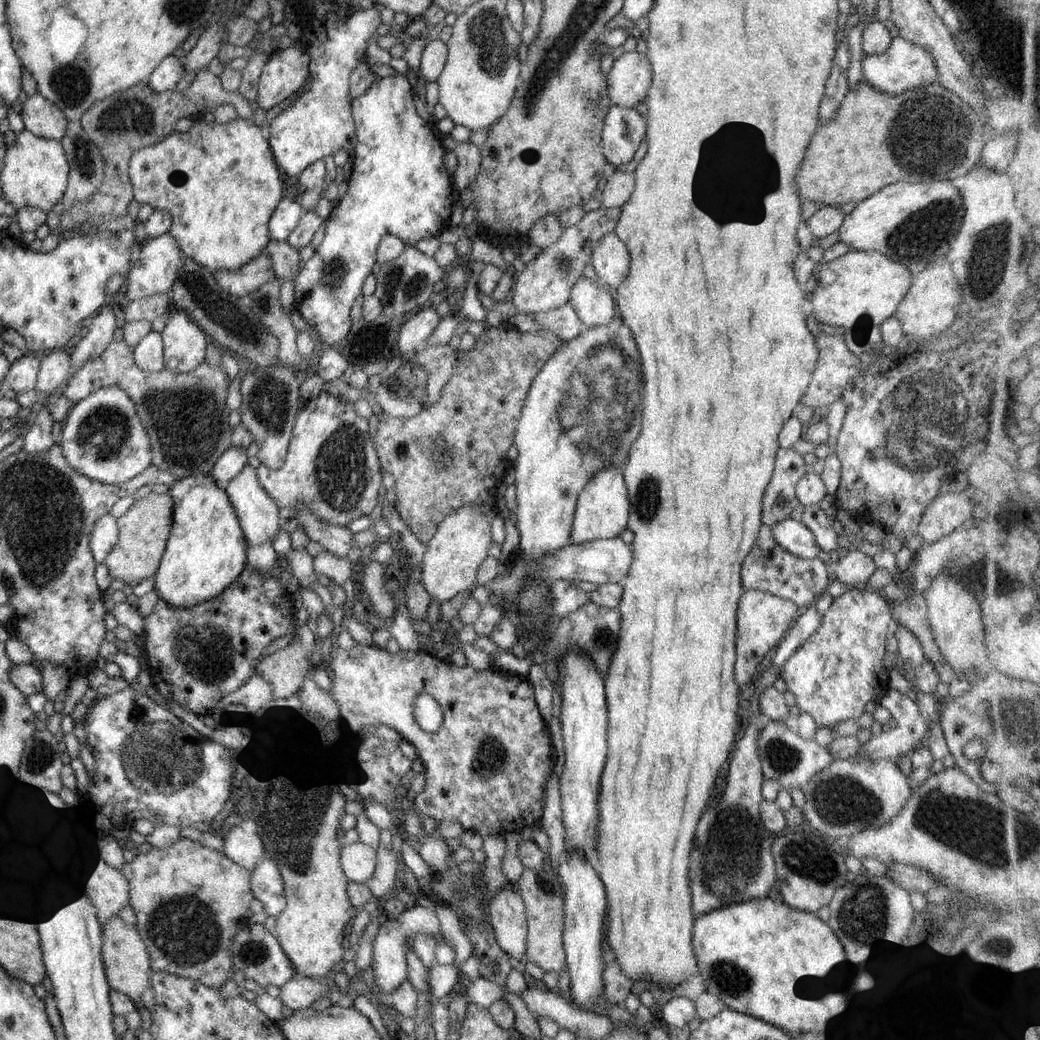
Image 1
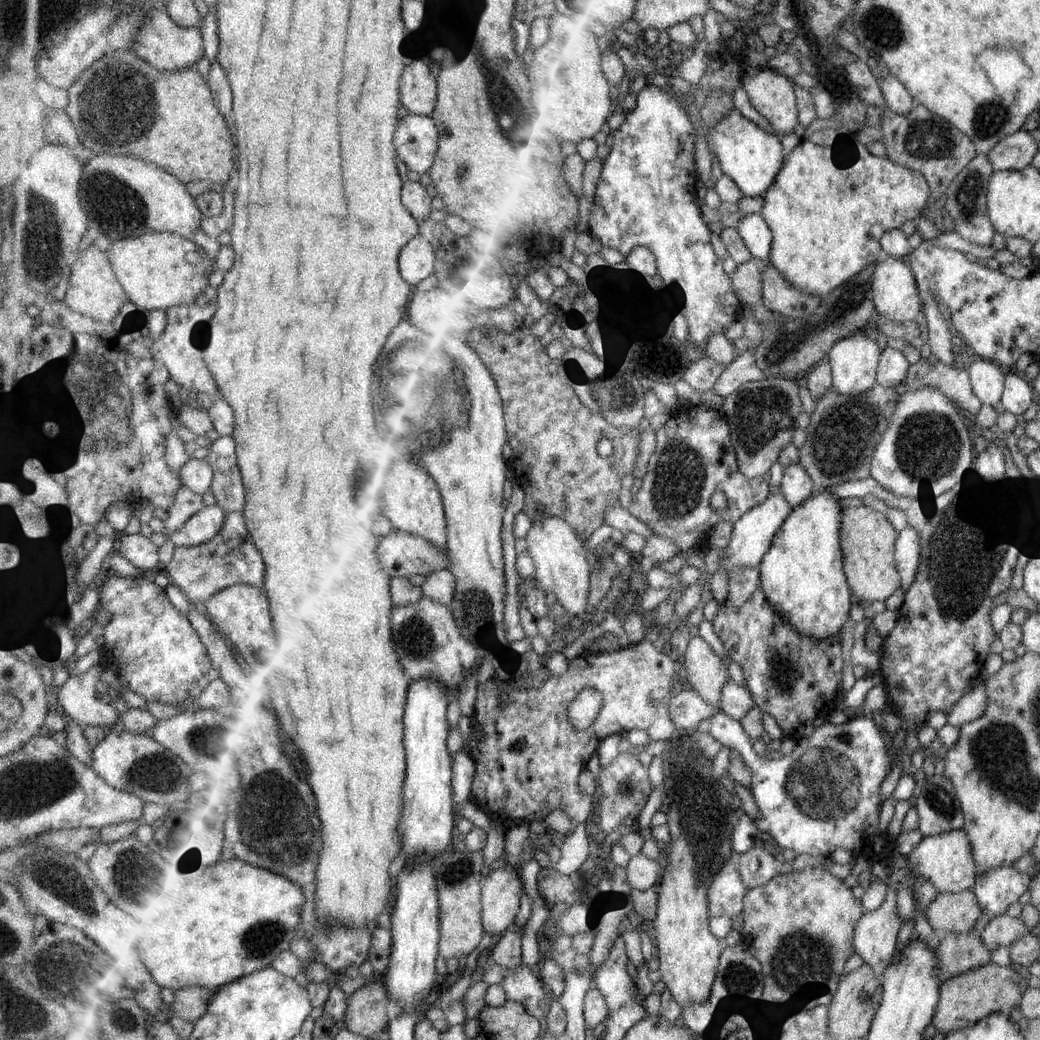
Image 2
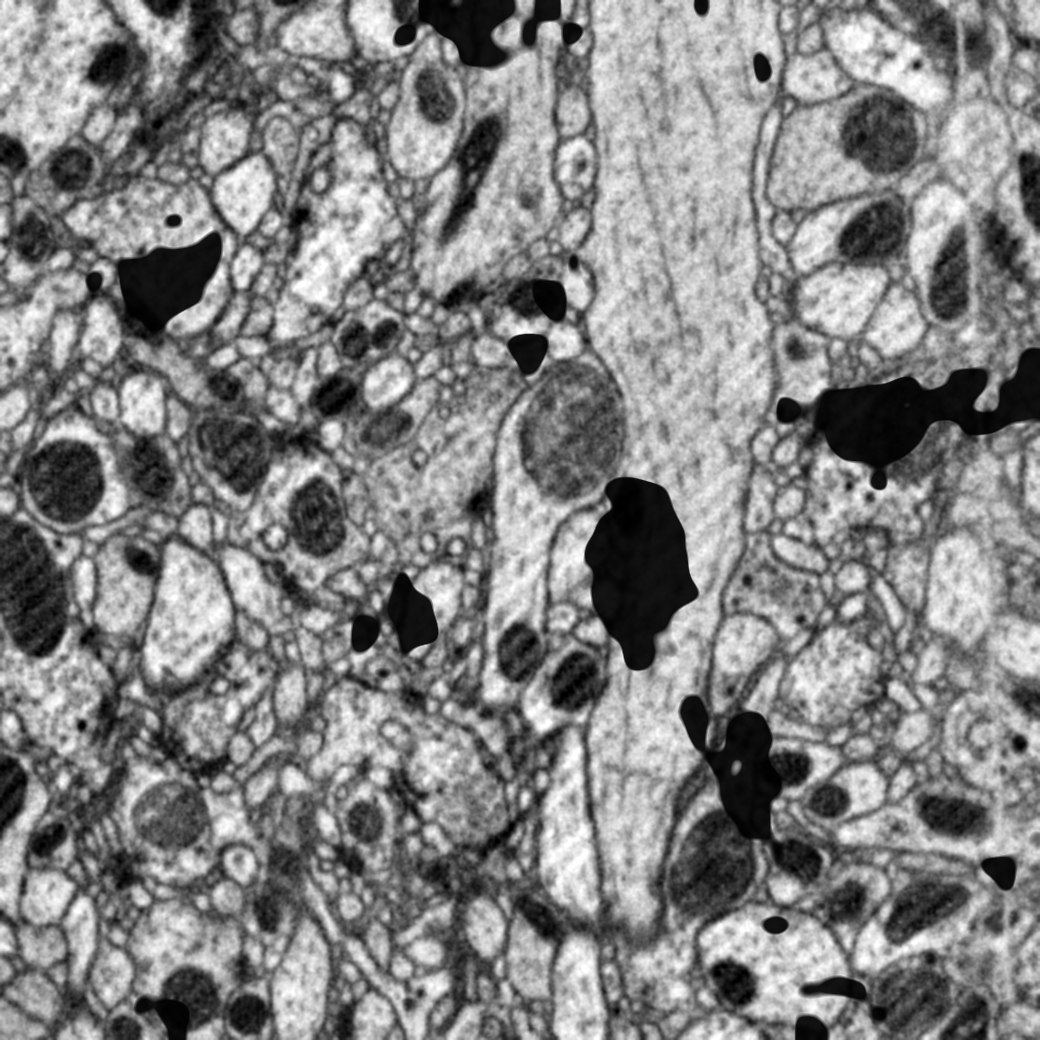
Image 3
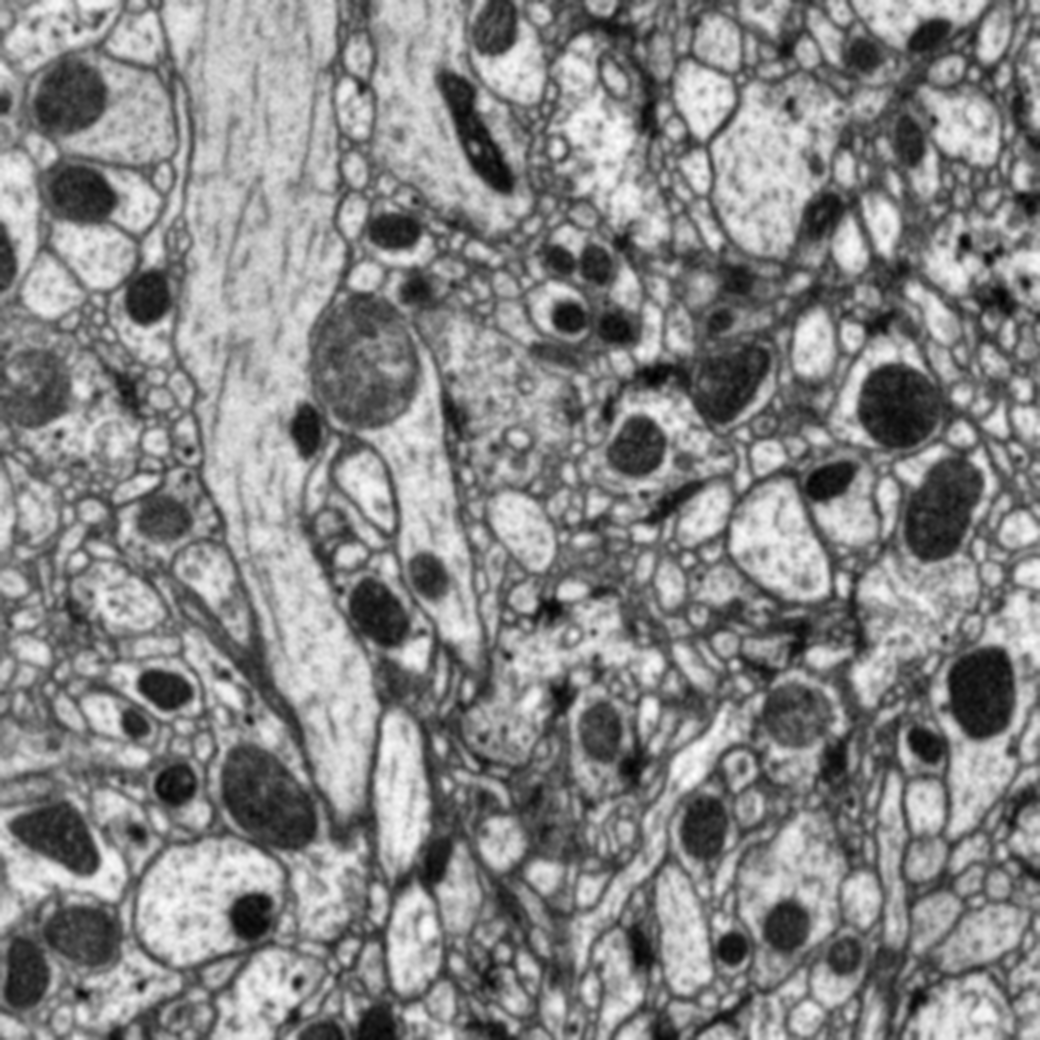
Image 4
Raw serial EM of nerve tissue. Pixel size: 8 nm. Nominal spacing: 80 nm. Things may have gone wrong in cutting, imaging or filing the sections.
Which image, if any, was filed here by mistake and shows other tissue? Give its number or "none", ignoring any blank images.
none

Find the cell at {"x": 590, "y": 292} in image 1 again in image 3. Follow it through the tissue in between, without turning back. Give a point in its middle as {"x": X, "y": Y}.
{"x": 563, "y": 340}

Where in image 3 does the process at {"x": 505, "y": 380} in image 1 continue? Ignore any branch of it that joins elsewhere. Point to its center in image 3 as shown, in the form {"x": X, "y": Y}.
{"x": 445, "y": 495}

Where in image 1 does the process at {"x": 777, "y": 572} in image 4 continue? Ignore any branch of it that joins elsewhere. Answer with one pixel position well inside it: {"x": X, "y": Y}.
{"x": 205, "y": 554}

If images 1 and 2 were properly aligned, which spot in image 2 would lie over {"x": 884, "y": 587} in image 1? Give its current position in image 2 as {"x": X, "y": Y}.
{"x": 108, "y": 566}

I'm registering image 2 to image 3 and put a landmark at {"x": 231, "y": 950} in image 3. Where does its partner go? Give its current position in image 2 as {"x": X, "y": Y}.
{"x": 758, "y": 917}

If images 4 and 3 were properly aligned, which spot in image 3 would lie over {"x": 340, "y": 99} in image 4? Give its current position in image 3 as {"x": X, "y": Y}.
{"x": 590, "y": 155}

